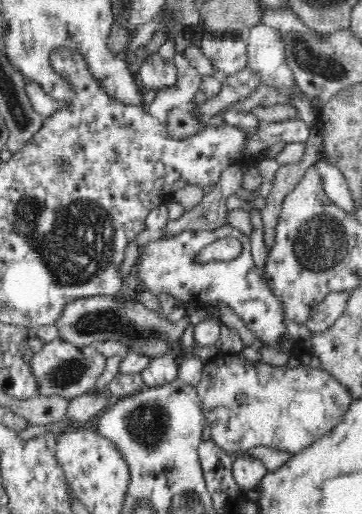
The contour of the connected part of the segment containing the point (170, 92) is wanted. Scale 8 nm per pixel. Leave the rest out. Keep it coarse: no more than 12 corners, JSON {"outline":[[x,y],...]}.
{"outline":[[183,53],[173,57],[177,79],[157,92],[147,111],[165,127],[169,109],[192,110],[202,75]]}

